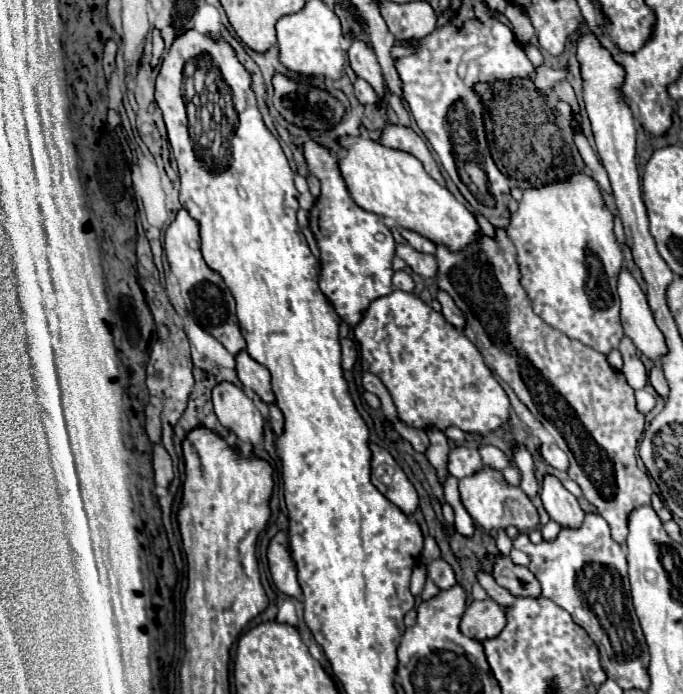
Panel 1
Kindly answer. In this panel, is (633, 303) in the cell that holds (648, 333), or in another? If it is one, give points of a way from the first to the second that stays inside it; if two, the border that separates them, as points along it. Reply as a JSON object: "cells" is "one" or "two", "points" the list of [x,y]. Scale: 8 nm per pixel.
{"cells":"one","points":[[642,318]]}

